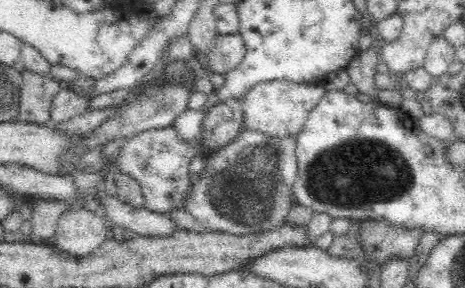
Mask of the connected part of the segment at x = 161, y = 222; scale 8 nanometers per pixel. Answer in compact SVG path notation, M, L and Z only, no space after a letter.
M102 191L100 202L104 206L105 217L113 226L131 229L137 235L166 237L179 230L178 224L168 213L154 213L146 208L135 208L110 197Z

